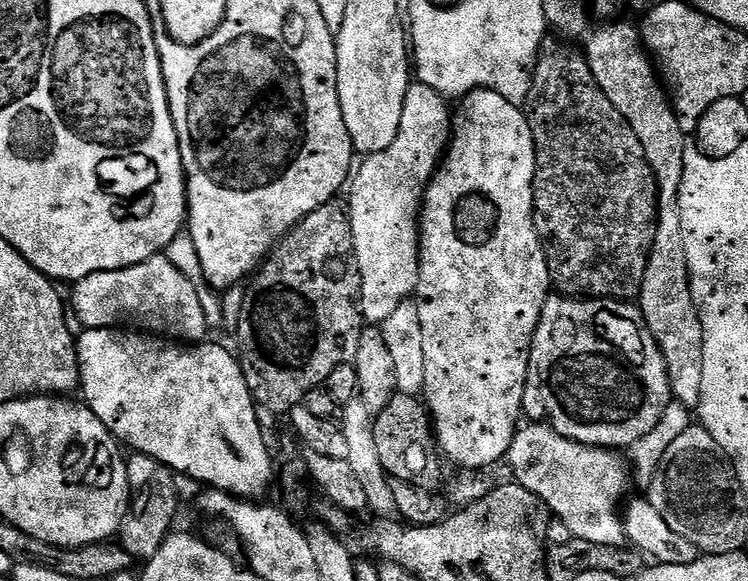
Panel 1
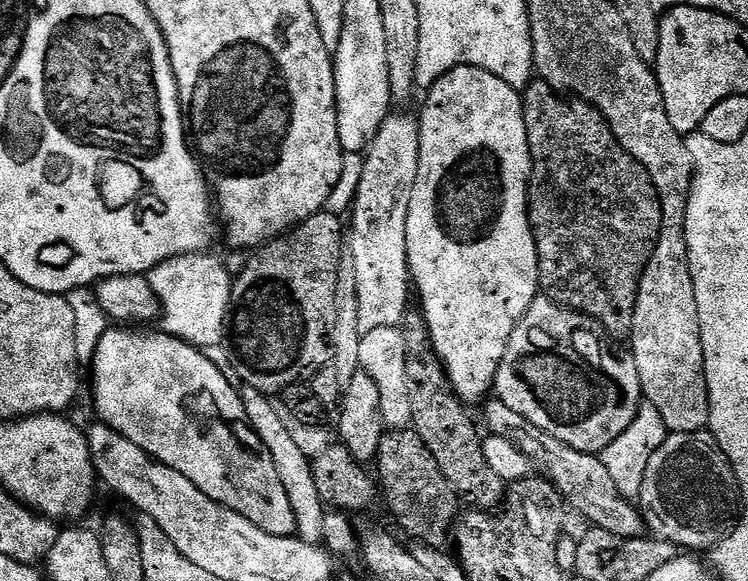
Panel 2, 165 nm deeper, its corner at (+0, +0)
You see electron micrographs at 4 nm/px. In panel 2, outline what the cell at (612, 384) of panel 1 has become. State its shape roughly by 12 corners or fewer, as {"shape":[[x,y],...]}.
{"shape":[[543,294],[494,396],[603,454],[642,403],[636,359]]}

